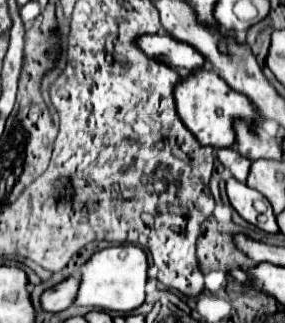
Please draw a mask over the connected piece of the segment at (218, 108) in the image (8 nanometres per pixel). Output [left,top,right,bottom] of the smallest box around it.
[174,69,260,147]

